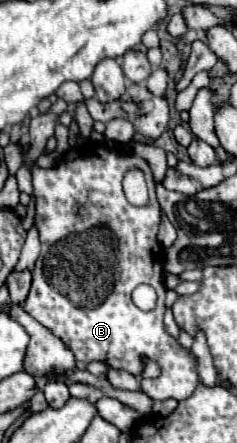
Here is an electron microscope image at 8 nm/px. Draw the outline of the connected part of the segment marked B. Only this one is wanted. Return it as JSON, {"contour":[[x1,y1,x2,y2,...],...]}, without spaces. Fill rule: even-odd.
{"contour":[[86,145,86,149,72,149,64,159,50,169,40,169,32,165,32,183,36,199,36,227,40,231,40,257,32,271,32,289,24,301,24,311,58,335,70,349,76,359,82,363,100,361,112,369,122,369,132,375,140,375,148,361,156,361,160,375,156,379,142,379,142,391,152,399,188,399,200,383,196,371,196,359,192,351,184,349,176,339,172,339,162,323,164,317,164,269,162,269,162,247,156,239,160,225,160,205,154,193,154,179,148,163,136,155,118,155,102,145],[128,169,140,169,146,177,150,191,150,203,146,207,134,207,126,201,122,191,122,179],[140,283,148,283,158,293,158,303,152,311,142,311,132,303,132,291]]}

